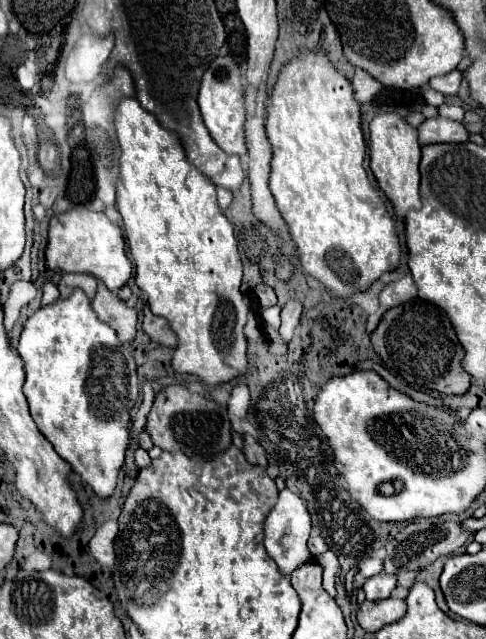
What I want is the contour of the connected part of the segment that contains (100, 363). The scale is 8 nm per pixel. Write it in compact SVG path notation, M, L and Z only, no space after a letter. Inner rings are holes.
M74 289L68 299L56 299L54 303L40 307L24 323L18 353L24 359L24 395L34 423L54 445L56 453L72 465L74 473L78 473L98 497L110 497L116 487L116 475L124 465L130 409L136 405L140 391L134 357L124 349L124 343L118 339L116 331L94 315L92 303L82 289Z

